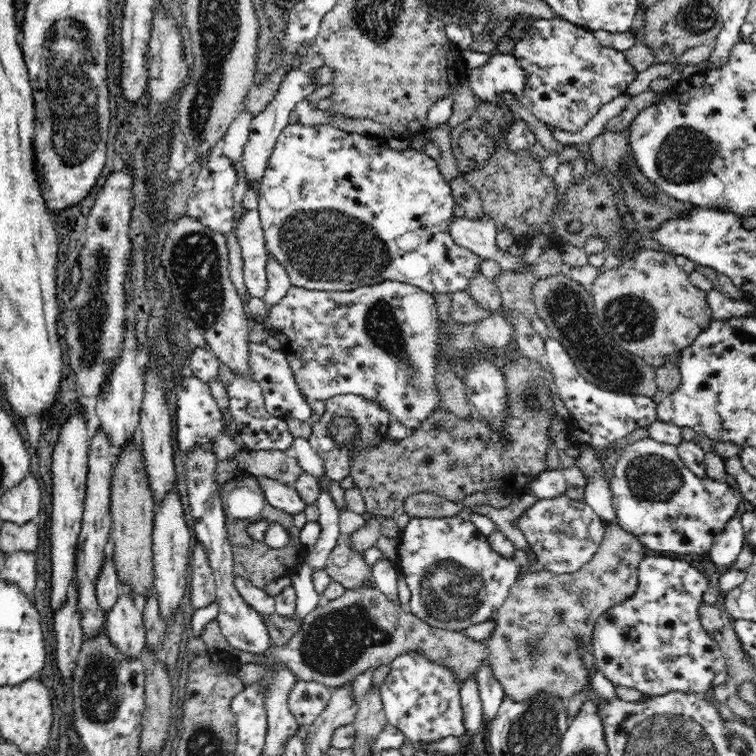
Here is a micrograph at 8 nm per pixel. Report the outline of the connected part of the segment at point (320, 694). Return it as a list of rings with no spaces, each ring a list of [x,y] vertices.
[[[297,680],[288,693],[287,705],[300,726],[312,724],[324,712],[332,688],[316,681]]]

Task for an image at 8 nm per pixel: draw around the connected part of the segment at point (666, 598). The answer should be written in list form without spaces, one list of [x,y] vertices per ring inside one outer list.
[[[652,553],[641,560],[637,575],[637,591],[626,602],[616,604],[602,614],[594,625],[590,650],[594,657],[595,671],[604,673],[614,686],[635,688],[647,697],[662,696],[674,691],[704,696],[712,688],[716,673],[727,668],[718,643],[702,626],[699,618],[702,595],[708,590],[708,581],[687,561]]]

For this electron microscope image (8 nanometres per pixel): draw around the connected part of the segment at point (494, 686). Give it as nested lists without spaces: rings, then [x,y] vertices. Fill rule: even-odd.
[[[485,662],[480,664],[475,678],[477,679],[480,700],[482,701],[483,722],[488,726],[491,720],[494,720],[506,692],[494,676],[492,669]]]

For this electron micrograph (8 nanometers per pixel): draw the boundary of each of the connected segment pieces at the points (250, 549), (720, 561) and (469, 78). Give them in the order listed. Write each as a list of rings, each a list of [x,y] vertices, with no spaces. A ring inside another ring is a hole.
[[[267,503],[263,511],[251,520],[234,520],[231,516],[228,516],[226,526],[228,539],[234,556],[233,573],[235,576],[242,576],[242,578],[250,580],[254,586],[257,586],[260,589],[264,588],[266,584],[270,584],[270,582],[277,578],[286,577],[286,574],[291,574],[301,565],[302,560],[308,554],[308,549],[303,548],[300,543],[300,532],[296,528],[296,525],[294,525],[293,516],[278,511],[276,508],[268,505]],[[262,519],[273,523],[280,523],[280,525],[284,527],[291,539],[288,547],[282,549],[272,549],[263,541],[258,542],[253,540],[251,536],[247,534],[246,525]]]
[[[732,517],[710,550],[710,560],[717,568],[730,568],[745,546],[745,533],[740,518]]]
[[[512,53],[498,54],[492,56],[484,66],[467,70],[465,80],[474,92],[477,106],[484,102],[503,106],[500,94],[508,92],[518,97],[522,96],[526,73]]]

